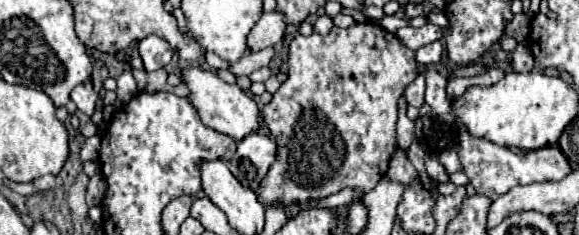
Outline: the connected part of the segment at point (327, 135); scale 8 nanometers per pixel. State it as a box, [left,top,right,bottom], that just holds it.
[259,22,417,204]

